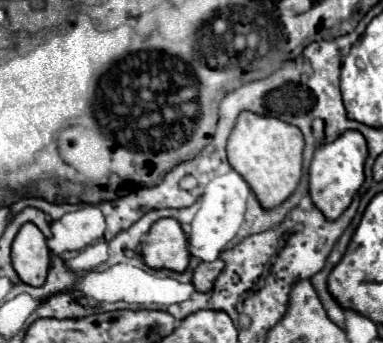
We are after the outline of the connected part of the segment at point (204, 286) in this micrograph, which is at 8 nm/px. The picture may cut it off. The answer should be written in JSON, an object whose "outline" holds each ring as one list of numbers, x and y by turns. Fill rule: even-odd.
{"outline":[[216,259,212,263,200,263,194,271,194,287,196,291,200,293,208,293,212,287,214,287,214,281,218,279,218,275,224,271,224,261,222,259]]}

